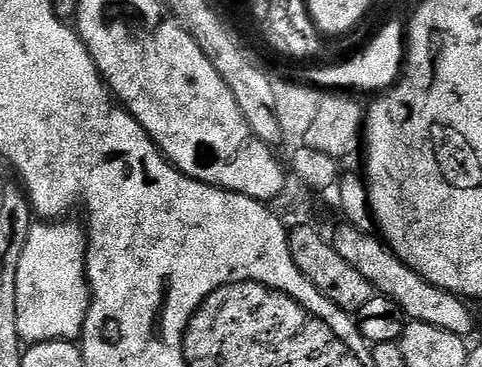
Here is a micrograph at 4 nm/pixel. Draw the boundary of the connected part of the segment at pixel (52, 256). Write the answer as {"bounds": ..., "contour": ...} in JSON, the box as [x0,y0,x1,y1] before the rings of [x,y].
{"bounds":[16,220,90,344],"contour":[[[40,220],[35,223],[22,248],[22,256],[18,260],[18,284],[16,285],[16,299],[18,300],[18,332],[20,333],[21,343],[35,344],[37,342],[63,342],[65,340],[76,340],[83,335],[84,321],[90,301],[90,291],[88,289],[88,275],[84,272],[84,257],[88,251],[88,239],[83,225],[75,226],[69,220]]]}

